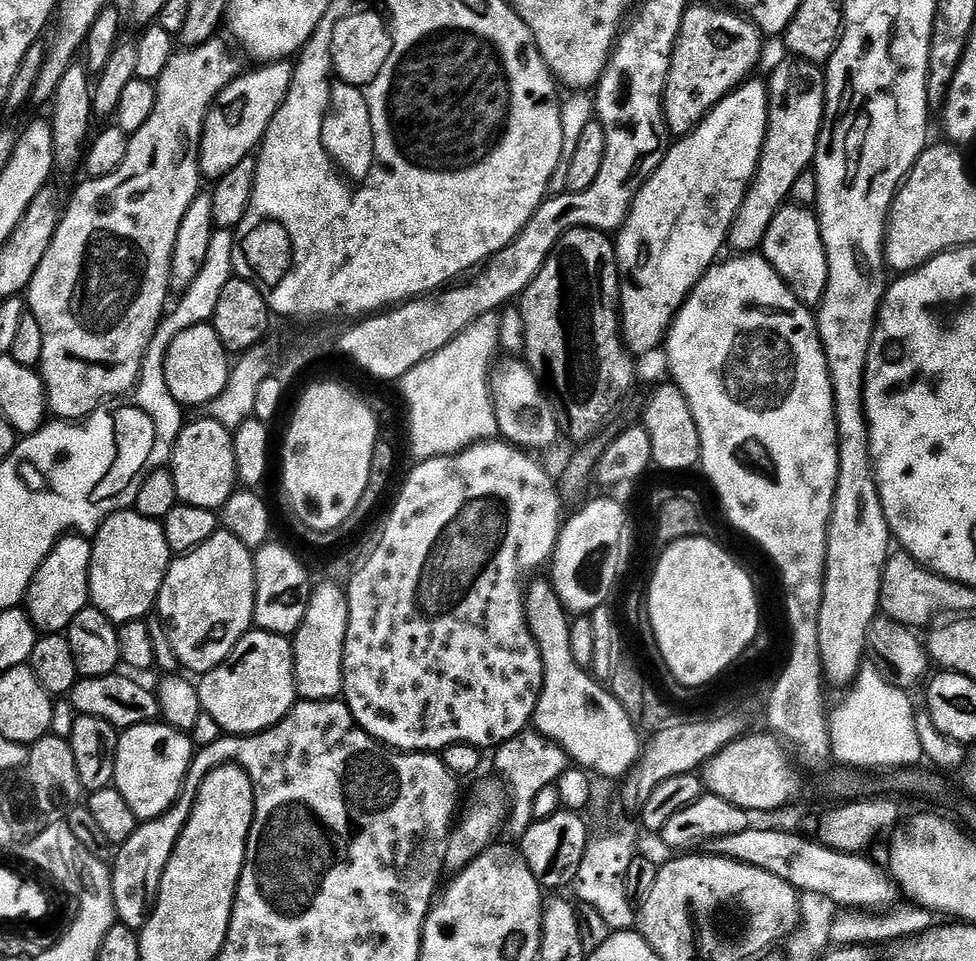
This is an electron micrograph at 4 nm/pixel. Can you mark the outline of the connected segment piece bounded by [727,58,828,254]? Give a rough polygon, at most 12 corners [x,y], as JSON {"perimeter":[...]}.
{"perimeter":[[821,65],[767,77],[768,129],[727,247],[752,254],[813,167]]}

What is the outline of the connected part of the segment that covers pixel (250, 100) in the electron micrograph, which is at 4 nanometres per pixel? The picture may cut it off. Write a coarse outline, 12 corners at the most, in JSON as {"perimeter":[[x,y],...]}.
{"perimeter":[[268,62],[221,90],[204,119],[212,182],[259,149],[292,85]]}

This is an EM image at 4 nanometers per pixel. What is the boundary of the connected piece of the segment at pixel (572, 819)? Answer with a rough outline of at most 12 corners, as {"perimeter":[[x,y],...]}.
{"perimeter":[[585,817],[533,820],[518,842],[541,889],[573,883],[590,839]]}

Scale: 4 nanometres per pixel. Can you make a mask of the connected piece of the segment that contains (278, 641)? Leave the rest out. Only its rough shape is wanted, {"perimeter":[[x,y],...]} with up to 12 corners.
{"perimeter":[[249,630],[199,677],[200,707],[256,736],[298,702],[292,640]]}

